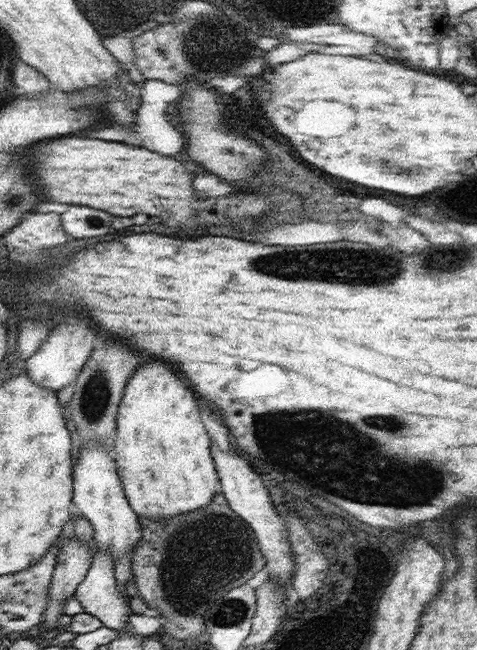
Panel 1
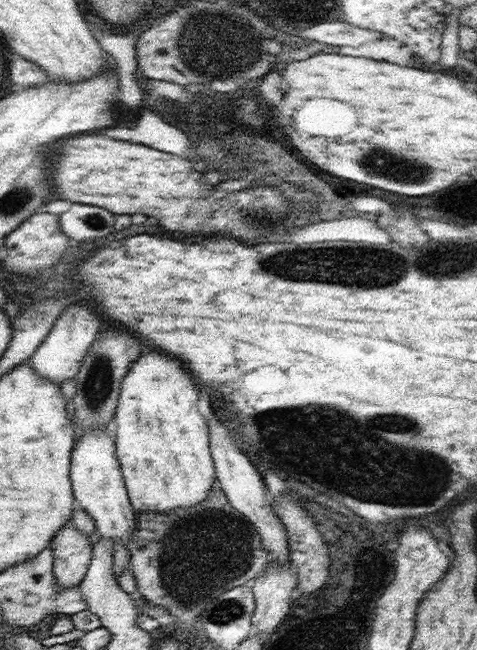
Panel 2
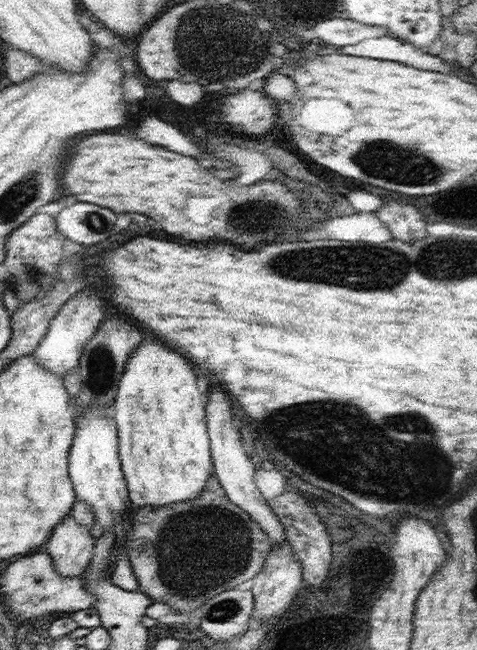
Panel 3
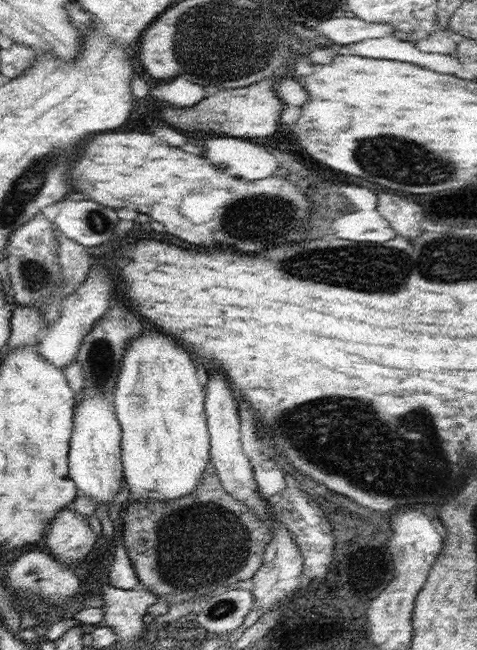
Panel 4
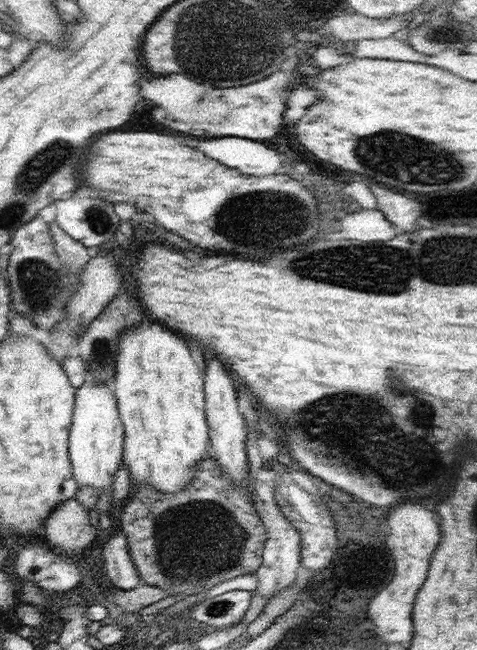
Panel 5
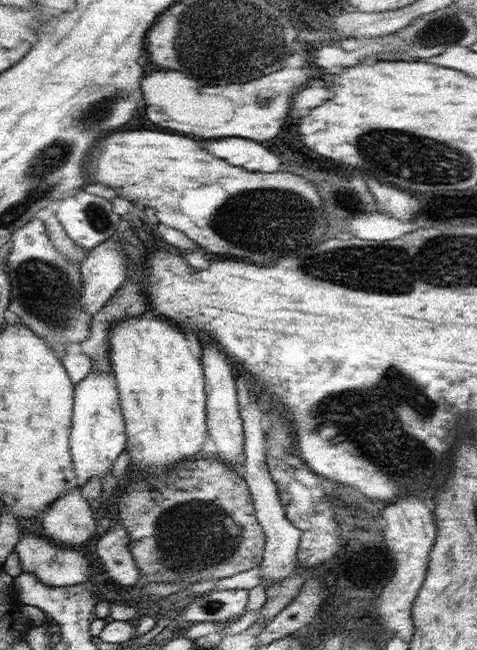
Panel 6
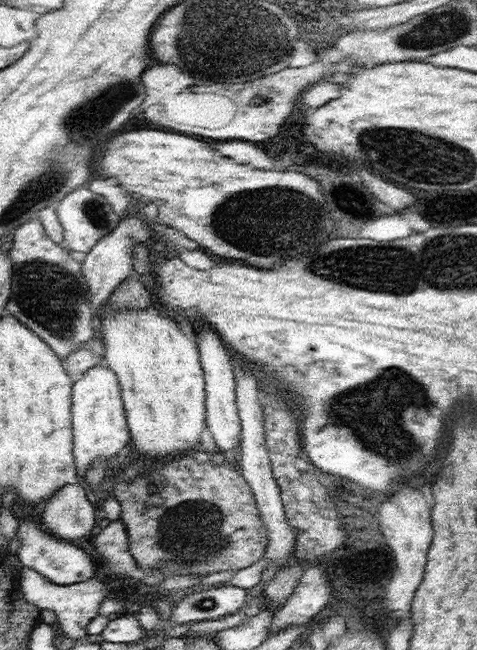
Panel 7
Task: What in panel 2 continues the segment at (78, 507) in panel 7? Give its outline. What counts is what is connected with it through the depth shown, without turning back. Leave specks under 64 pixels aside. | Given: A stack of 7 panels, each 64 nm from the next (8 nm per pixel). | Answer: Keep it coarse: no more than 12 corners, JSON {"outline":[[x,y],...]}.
{"outline":[[70,519],[52,539],[60,589],[79,585],[93,556]]}

